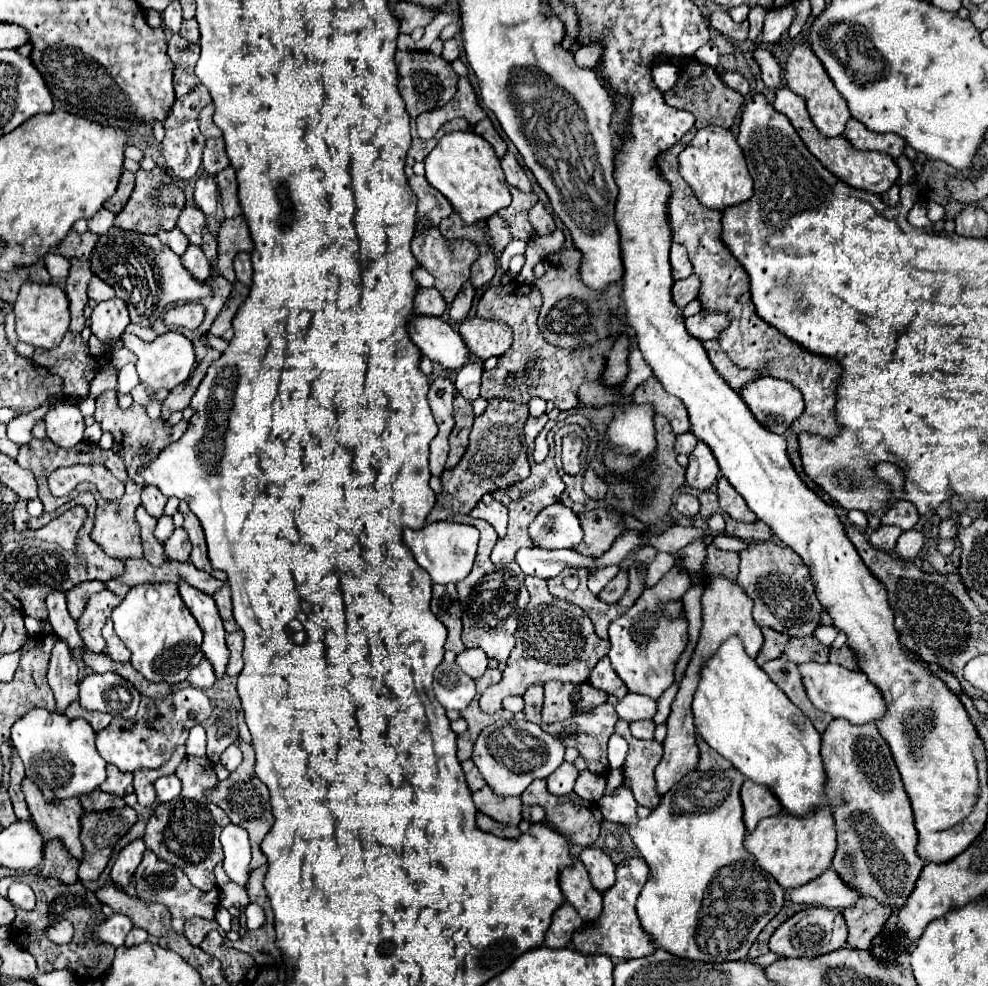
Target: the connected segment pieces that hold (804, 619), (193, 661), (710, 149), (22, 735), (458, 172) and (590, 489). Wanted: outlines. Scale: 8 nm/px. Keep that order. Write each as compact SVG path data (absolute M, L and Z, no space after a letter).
M754 542L750 544L748 550L740 552L740 574L738 574L738 586L754 600L754 622L764 628L774 628L786 636L812 636L812 632L816 630L816 626L820 624L820 610L822 604L814 594L814 586L808 574L806 564L800 560L800 556L796 552L792 552L792 548L782 548L774 542Z
M142 584L134 586L112 612L114 630L132 652L132 666L152 682L178 684L204 658L200 652L202 630L192 612L182 604L176 584Z
M706 126L696 132L692 142L682 150L678 156L680 160L680 174L694 190L696 198L714 210L724 210L728 206L736 206L740 202L750 200L752 196L752 178L748 174L748 166L738 146L734 134L726 128Z
M34 708L12 726L12 742L26 766L26 776L34 780L46 798L82 796L96 790L106 778L106 760L94 744L94 730L86 720L70 720L64 714Z
M450 132L442 136L434 150L426 156L424 166L426 180L450 200L452 208L466 224L474 224L478 220L486 222L500 208L510 204L510 192L500 168L500 160L496 158L494 148L476 132Z
M587 467L584 472L583 490L592 499L602 500L608 490L608 482L606 478L595 474L591 467Z

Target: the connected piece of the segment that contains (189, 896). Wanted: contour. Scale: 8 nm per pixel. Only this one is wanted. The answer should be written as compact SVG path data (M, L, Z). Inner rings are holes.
M152 850L144 852L144 858L142 858L138 870L134 872L134 888L142 900L150 900L150 902L166 900L162 904L168 906L168 910L172 914L172 928L180 934L184 932L184 924L188 918L192 918L192 916L214 918L216 908L218 908L218 890L216 888L210 892L202 892L202 890L194 888L180 868L160 860Z

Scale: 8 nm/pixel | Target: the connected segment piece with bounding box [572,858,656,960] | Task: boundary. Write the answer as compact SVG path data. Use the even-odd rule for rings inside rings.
M628 858L622 860L618 864L618 880L614 886L610 886L606 892L602 892L604 896L604 910L598 916L596 922L584 924L572 938L572 944L578 952L582 954L594 954L594 952L602 952L608 954L612 958L620 958L620 960L630 960L630 958L642 958L648 956L656 950L656 946L652 944L650 936L644 934L634 904L638 898L638 892L642 890L644 882L648 880L648 864L640 858Z

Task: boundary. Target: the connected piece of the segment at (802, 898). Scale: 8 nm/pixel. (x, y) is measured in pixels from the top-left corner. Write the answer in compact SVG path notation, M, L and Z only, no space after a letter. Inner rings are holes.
M832 868L808 884L788 890L788 898L792 902L812 904L812 906L818 904L818 906L832 908L832 910L850 908L856 904L860 896L862 894L854 892L854 888L850 888L848 884L842 884L842 878Z

